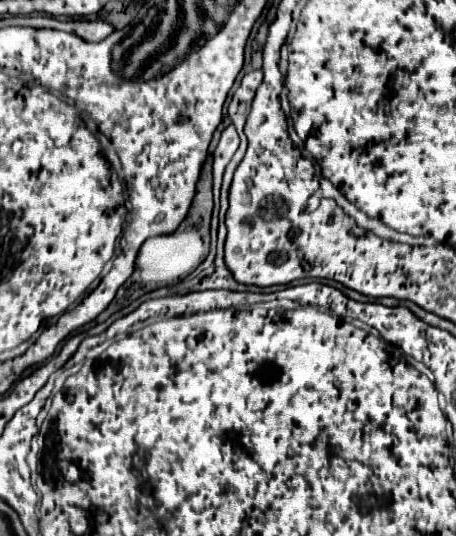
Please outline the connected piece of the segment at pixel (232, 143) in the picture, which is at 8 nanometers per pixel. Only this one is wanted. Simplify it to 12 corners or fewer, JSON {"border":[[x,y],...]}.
{"border":[[230,124],[214,152],[214,188],[238,150],[238,132]]}

